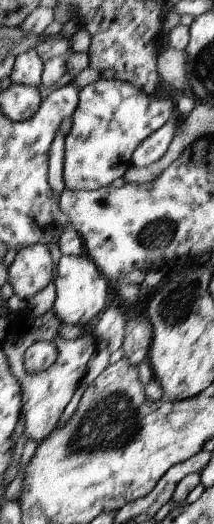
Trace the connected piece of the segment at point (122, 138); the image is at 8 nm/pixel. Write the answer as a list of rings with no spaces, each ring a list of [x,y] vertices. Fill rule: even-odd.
[[[99,79],[83,87],[80,91],[80,103],[71,115],[70,131],[65,135],[63,166],[65,187],[69,190],[97,190],[124,176],[127,170],[118,167],[130,163],[130,159],[133,159],[132,153],[135,153],[137,147],[174,115],[176,105],[172,105],[168,98],[168,95],[158,93],[147,96],[128,82],[118,80]]]

